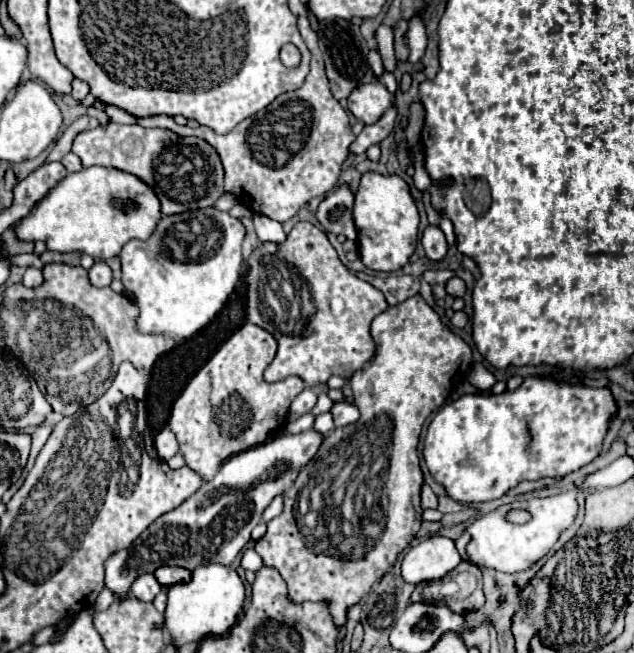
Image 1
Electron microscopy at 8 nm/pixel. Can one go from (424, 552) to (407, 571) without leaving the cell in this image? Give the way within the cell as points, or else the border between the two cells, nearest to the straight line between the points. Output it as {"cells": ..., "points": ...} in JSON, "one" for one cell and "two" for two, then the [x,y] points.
{"cells":"one","points":[[418,563]]}

